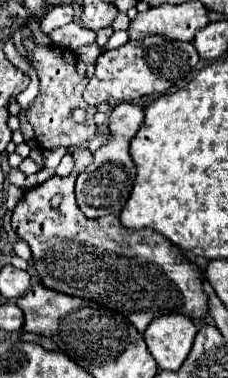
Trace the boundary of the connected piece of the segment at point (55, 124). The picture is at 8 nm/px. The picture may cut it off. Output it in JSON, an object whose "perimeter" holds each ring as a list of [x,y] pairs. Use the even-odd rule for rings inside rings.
{"perimeter":[[[35,46],[33,50],[29,50],[25,54],[25,58],[31,62],[33,70],[37,72],[39,78],[39,94],[37,98],[29,104],[27,108],[27,122],[33,126],[35,130],[35,138],[39,148],[57,148],[57,146],[65,146],[65,148],[77,148],[83,146],[85,142],[89,142],[95,132],[97,126],[93,122],[93,114],[97,112],[93,106],[89,106],[81,92],[87,86],[87,78],[81,78],[75,70],[75,54],[71,50],[65,48],[57,48],[57,46]],[[75,108],[83,108],[87,112],[87,120],[83,124],[77,124],[73,120],[73,110]]]}

